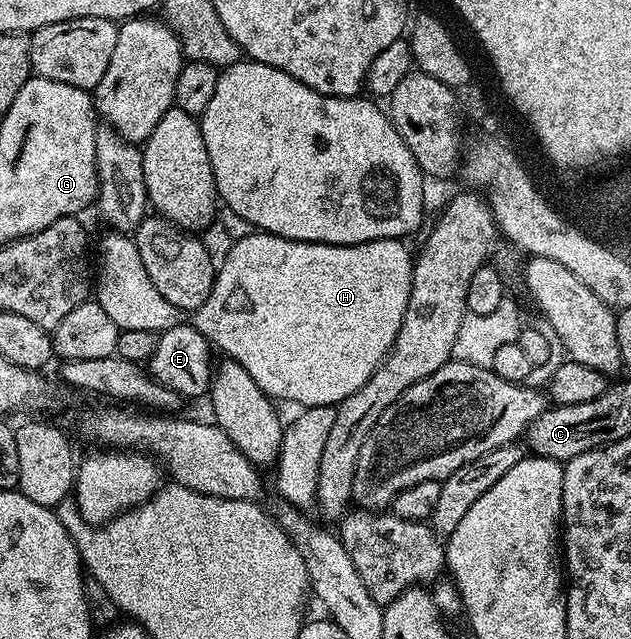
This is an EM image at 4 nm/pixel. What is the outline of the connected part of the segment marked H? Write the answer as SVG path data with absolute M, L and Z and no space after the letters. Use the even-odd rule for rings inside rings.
M255 230L253 235L243 239L233 240L227 253L216 267L212 293L208 293L206 302L207 310L218 315L218 323L209 322L205 331L205 337L211 345L218 347L223 356L236 360L244 369L248 369L248 377L260 385L265 395L275 401L287 399L290 403L299 403L299 408L334 407L345 401L360 385L376 373L376 369L386 360L386 354L392 349L396 341L396 333L400 333L400 325L404 321L404 309L408 309L408 297L412 289L412 273L414 272L414 259L412 251L405 247L402 239L373 239L367 243L353 243L351 247L338 247L334 243L301 243L295 239L285 239L279 235L268 235L264 231ZM238 315L243 319L242 327L238 324Z

